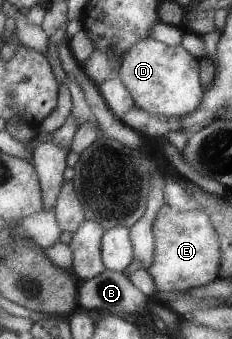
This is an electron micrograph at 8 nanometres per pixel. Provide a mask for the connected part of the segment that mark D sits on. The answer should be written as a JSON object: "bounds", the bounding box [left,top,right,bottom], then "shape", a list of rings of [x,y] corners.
{"bounds":[117,37,203,118],"shape":[[[148,37],[126,50],[117,76],[131,94],[133,103],[151,115],[181,118],[193,113],[203,97],[198,62],[182,45],[170,46]]]}

